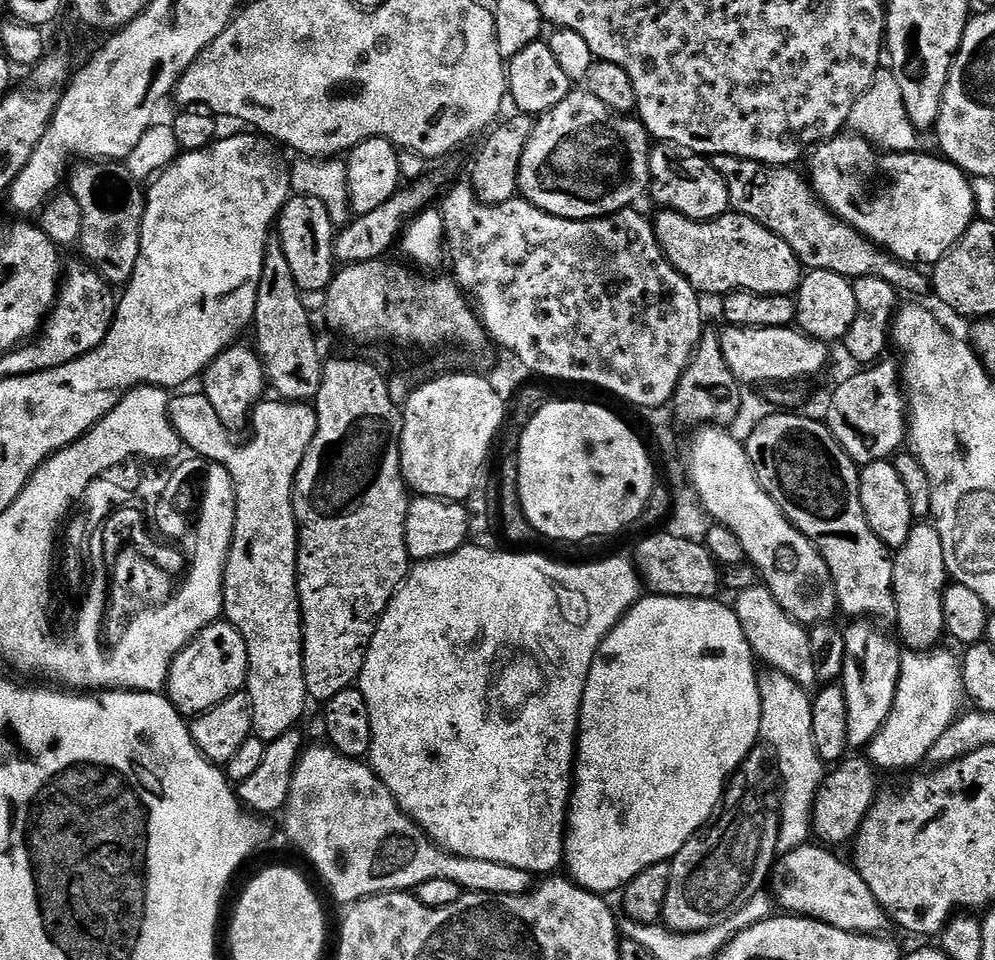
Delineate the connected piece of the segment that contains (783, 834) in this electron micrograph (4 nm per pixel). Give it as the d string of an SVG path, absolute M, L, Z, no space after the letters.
M765 667L757 675L756 681L762 702L760 740L772 749L782 781L780 829L776 850L783 854L800 848L813 839L812 811L820 783L826 775L826 765L818 754L818 746L814 746L814 710L809 689L770 667Z

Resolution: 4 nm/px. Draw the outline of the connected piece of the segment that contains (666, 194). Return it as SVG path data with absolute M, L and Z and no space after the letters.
M657 143L650 154L650 178L650 196L660 203L661 209L677 212L691 220L713 220L729 211L728 191L722 174L718 174L709 157L699 156L694 150L686 150L677 144Z

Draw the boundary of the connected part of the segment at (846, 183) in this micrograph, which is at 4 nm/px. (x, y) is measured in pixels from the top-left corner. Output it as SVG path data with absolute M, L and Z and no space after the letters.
M841 134L832 137L831 140L824 141L823 144L817 144L811 149L808 160L807 179L810 181L812 191L832 213L840 220L844 220L854 230L861 232L868 240L873 240L881 250L889 256L895 256L898 260L903 260L906 264L934 266L942 257L949 252L954 245L966 234L966 230L972 225L972 221L977 219L976 203L974 202L974 190L972 189L972 180L960 169L954 166L949 160L941 158L939 155L924 156L923 151L919 152L885 152L877 150L869 140L863 136L855 134Z

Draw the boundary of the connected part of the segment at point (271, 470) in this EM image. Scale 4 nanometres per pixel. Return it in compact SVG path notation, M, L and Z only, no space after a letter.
M185 391L183 394L176 394L168 401L168 420L174 426L174 430L180 435L180 443L189 453L197 456L205 456L207 460L213 464L224 465L224 471L227 479L234 486L236 491L236 525L234 526L234 534L232 535L232 545L228 551L228 561L224 567L224 611L223 619L227 623L233 624L235 628L242 634L242 638L246 642L246 650L248 651L248 683L246 691L250 702L252 703L252 731L255 736L262 741L277 740L282 738L282 734L293 731L297 727L296 724L304 716L304 707L310 704L310 697L306 690L306 678L304 677L304 617L300 615L300 597L296 591L296 556L300 552L300 534L296 530L296 515L294 514L294 506L292 505L292 487L296 484L296 475L300 469L302 458L306 454L306 450L310 446L310 442L314 438L314 434L318 430L318 418L316 417L316 409L308 402L293 402L291 400L282 400L279 398L265 398L260 401L252 410L250 417L250 425L252 424L252 437L245 444L235 444L234 441L228 440L230 430L222 422L222 418L218 418L218 414L214 414L214 406L210 406L210 402L203 394L196 396L192 392Z

